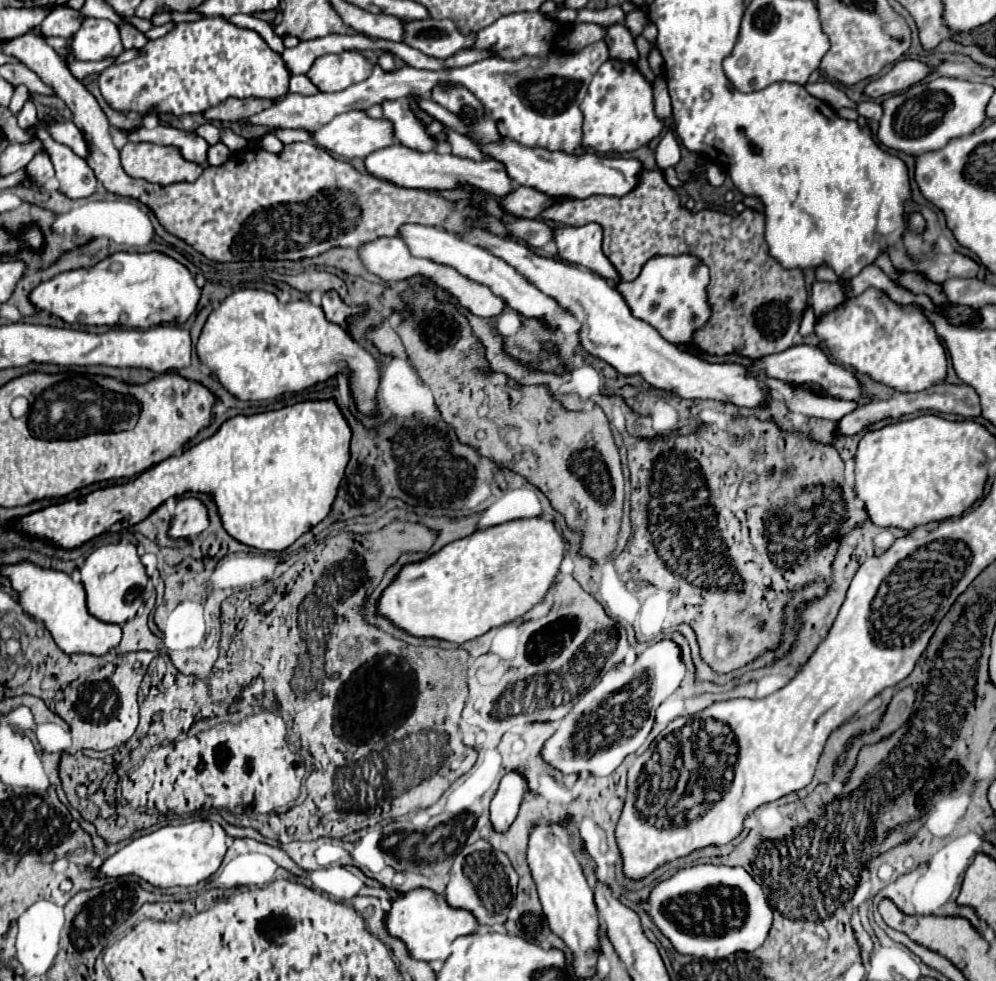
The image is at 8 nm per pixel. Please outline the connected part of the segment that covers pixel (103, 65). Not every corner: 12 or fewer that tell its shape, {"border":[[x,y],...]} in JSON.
{"border":[[116,56],[110,60],[96,62],[74,62],[68,64],[76,78],[90,72],[102,72],[116,62]]}

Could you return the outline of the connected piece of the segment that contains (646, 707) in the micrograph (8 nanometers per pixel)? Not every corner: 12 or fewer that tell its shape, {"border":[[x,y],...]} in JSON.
{"border":[[672,640],[618,664],[542,750],[562,774],[610,774],[680,686]]}

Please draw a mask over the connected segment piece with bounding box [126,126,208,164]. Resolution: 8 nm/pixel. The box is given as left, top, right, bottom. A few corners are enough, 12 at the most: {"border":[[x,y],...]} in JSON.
{"border":[[156,126],[126,132],[130,142],[176,146],[206,164],[208,142],[194,132]]}

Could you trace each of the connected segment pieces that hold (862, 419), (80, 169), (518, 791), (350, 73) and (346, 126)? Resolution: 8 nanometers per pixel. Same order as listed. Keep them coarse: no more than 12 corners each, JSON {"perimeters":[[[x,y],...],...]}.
{"perimeters":[[[934,384],[872,400],[842,416],[834,436],[856,436],[918,410],[980,416],[974,388]],[[38,138],[56,168],[62,194],[88,198],[98,180],[84,158],[54,142]],[[508,772],[490,804],[490,822],[506,832],[518,816],[526,782]],[[356,50],[326,54],[306,74],[322,92],[370,76]],[[366,112],[338,114],[314,142],[364,158],[396,142],[394,124]]]}

